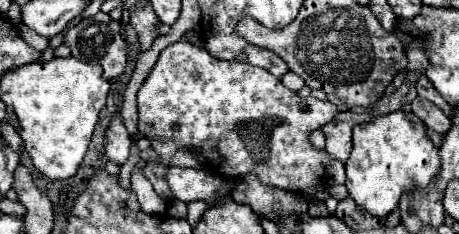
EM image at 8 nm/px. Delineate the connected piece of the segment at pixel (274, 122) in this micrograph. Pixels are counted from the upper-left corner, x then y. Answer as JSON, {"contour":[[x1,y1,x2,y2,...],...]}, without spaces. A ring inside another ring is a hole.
{"contour":[[180,40,162,50,158,62,138,90,138,130,142,136,152,140,152,148,162,158,162,162,150,162,144,168,144,174,152,182,158,196,172,204,174,196,164,180,168,170,166,162,178,148,182,148,202,154,224,178,240,178,248,172,256,172,264,184,290,192,302,192,308,186,320,184,324,178,324,152,314,150,308,142,308,136,312,130,318,130,322,124,332,120,336,112,338,110,332,102,322,102,314,96,300,98,296,92,282,86,276,76,264,72,264,68,256,68,238,60,218,60,204,48]]}

